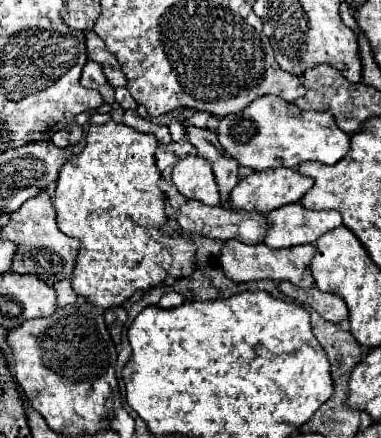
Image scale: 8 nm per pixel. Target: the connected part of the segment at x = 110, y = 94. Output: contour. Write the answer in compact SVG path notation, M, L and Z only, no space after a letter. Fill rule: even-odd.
M86 61L84 69L82 69L82 77L80 77L80 85L82 87L88 87L88 89L96 89L104 103L112 105L114 103L114 89L108 87L108 81L104 79L104 73L102 73L102 67L94 61Z

